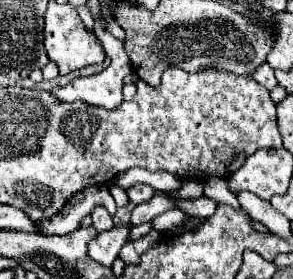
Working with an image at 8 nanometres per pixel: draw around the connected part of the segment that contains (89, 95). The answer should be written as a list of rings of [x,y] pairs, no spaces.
[[[101,20],[95,21],[95,36],[99,38],[99,42],[103,44],[107,56],[111,58],[111,64],[109,68],[105,68],[103,72],[99,74],[93,74],[93,76],[87,76],[87,78],[75,78],[71,84],[63,86],[63,88],[55,88],[51,90],[51,96],[57,96],[59,100],[63,102],[73,102],[73,100],[83,100],[91,106],[99,106],[99,108],[105,108],[105,110],[113,110],[117,108],[121,102],[123,102],[123,96],[121,96],[121,86],[123,86],[123,78],[127,74],[131,74],[131,60],[123,48],[123,42],[119,42],[117,38],[113,38],[107,30],[105,30],[105,24]]]

